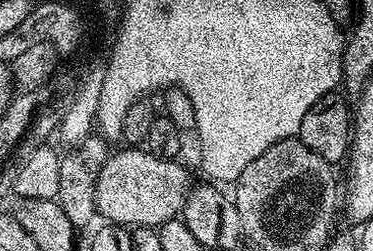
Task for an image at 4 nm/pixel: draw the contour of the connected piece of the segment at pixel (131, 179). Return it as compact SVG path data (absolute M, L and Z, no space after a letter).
M121 147L118 153L110 152L97 179L98 218L126 227L159 227L165 221L174 220L182 212L185 194L191 188L191 180L184 167L177 164L181 163L164 161L162 157L151 155L144 147Z

